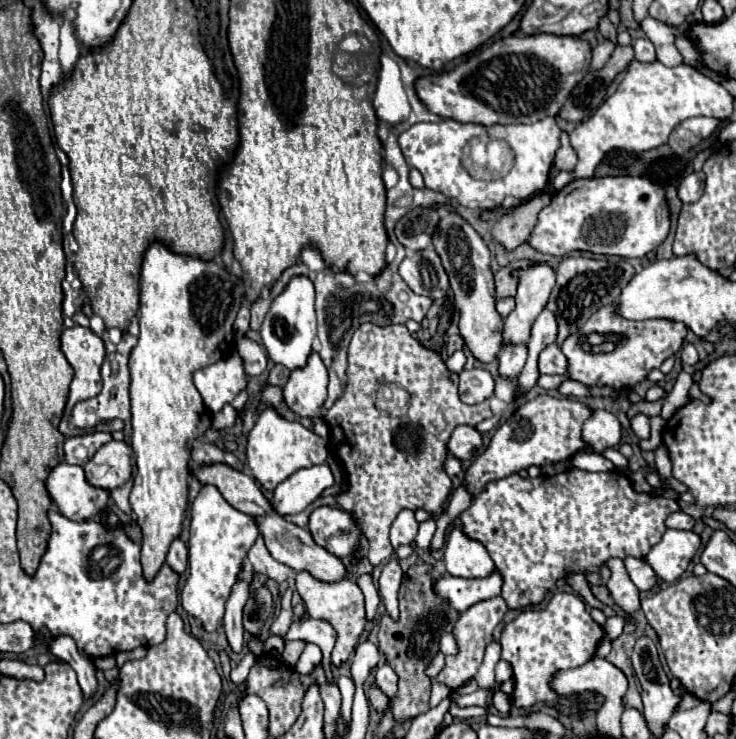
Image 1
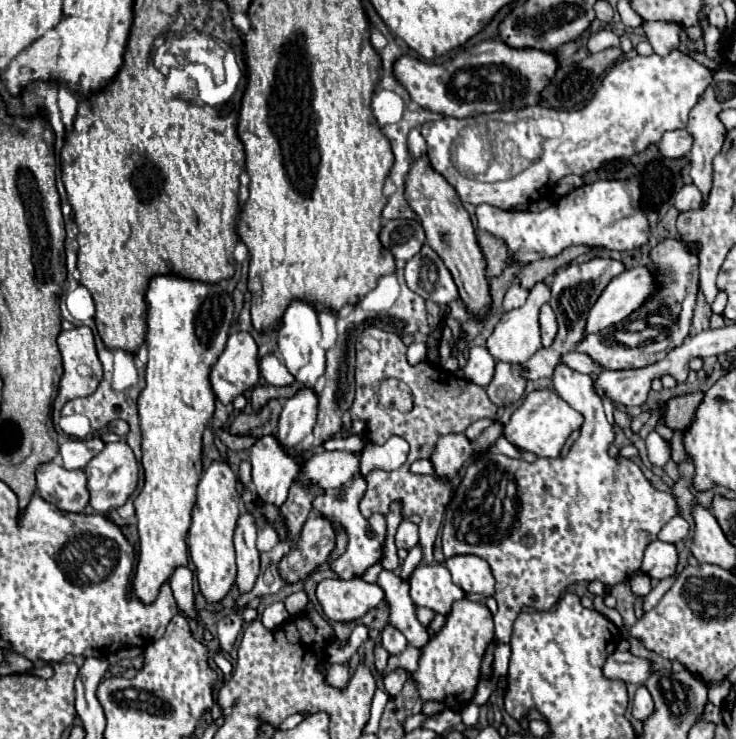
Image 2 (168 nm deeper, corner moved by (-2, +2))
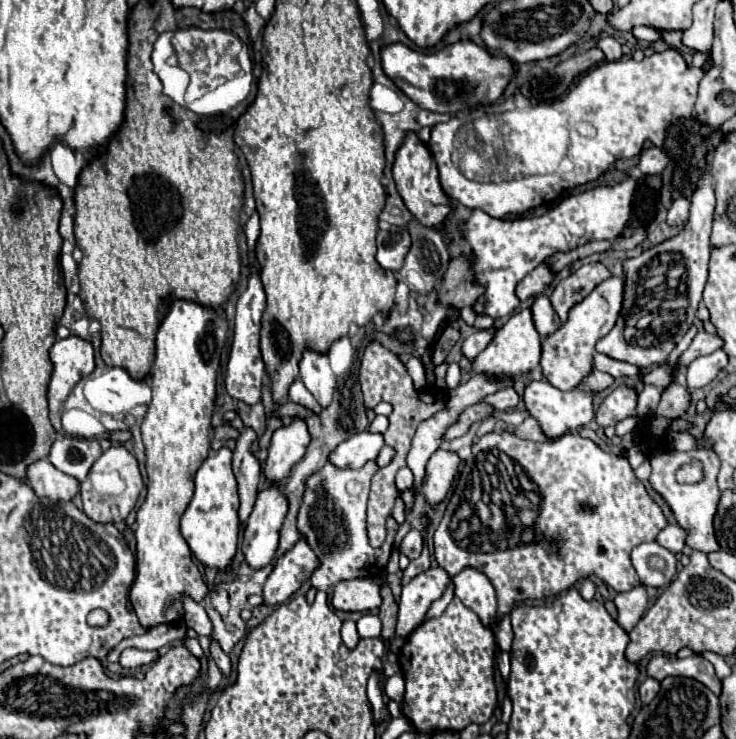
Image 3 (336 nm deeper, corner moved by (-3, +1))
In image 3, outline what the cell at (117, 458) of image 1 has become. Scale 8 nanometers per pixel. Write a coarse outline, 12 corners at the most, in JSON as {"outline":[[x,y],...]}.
{"outline":[[112,445],[82,483],[84,513],[124,521],[144,483],[136,457]]}

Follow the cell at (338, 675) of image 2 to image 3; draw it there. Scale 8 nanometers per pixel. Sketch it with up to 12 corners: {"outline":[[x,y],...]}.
{"outline":[[342,623],[342,641],[348,649],[358,643],[356,623]]}

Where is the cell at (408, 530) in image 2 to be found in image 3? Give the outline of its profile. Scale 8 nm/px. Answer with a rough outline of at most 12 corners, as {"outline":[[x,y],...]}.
{"outline":[[412,529],[400,545],[400,553],[416,559],[422,551],[422,533]]}

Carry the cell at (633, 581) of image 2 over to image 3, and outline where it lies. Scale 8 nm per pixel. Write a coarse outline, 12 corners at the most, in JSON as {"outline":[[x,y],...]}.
{"outline":[[644,585],[614,599],[618,625],[630,631],[642,617],[648,595]]}

